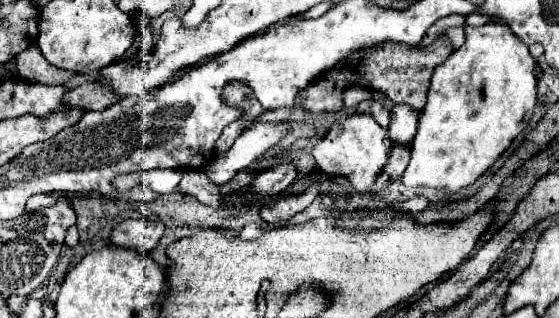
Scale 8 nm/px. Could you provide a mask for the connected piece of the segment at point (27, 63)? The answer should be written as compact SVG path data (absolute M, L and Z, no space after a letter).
M36 42L32 46L28 46L28 50L22 50L16 58L16 70L24 80L32 80L32 82L40 82L40 84L64 84L66 80L70 80L74 74L72 72L64 72L56 66L52 66L40 52L40 48L36 46Z

